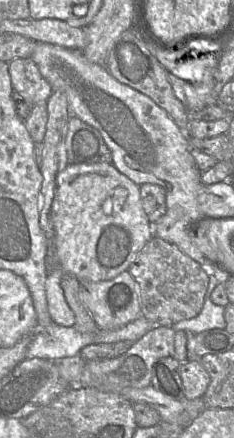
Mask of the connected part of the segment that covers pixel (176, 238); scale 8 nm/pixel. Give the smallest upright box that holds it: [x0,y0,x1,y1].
[30,42,218,269]

